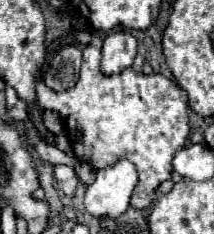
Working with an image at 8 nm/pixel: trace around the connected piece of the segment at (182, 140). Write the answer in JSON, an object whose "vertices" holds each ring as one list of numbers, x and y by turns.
{"vertices":[[87,44,83,48,83,64,79,80,65,92,51,92,43,82,43,70,37,80,37,102,41,108,55,110,65,128,75,156,91,164,95,170,111,166,125,158,135,164,139,182,131,196,131,206,147,210,155,200,155,190,161,182,171,180,173,154,187,146,191,128,187,114,187,94,163,74,137,74,125,68,119,74,103,74,101,48]]}

